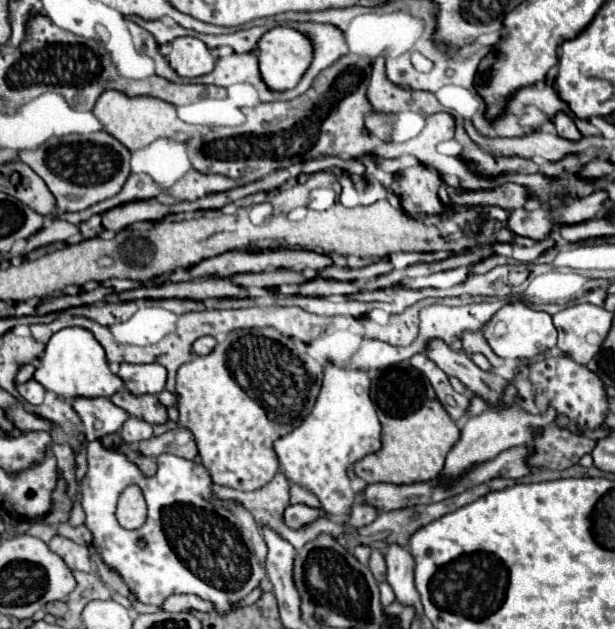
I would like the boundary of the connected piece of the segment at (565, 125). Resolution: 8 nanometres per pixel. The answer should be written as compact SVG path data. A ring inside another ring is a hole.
M559 113L553 123L555 123L555 129L557 129L559 137L563 137L567 141L581 141L581 133L577 131L577 127L575 127L575 123L573 123L571 117Z

